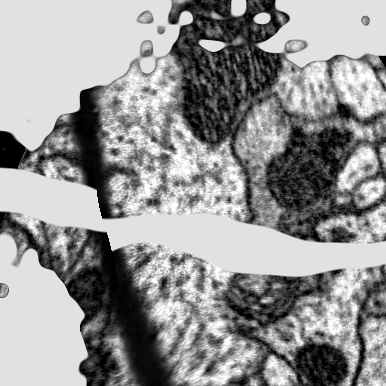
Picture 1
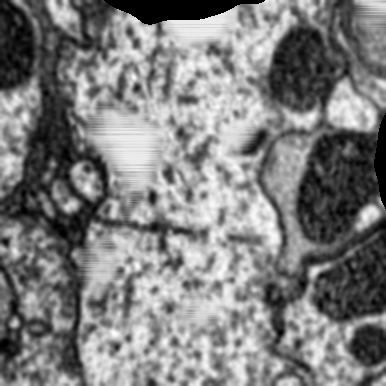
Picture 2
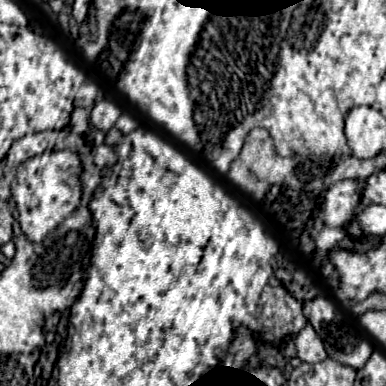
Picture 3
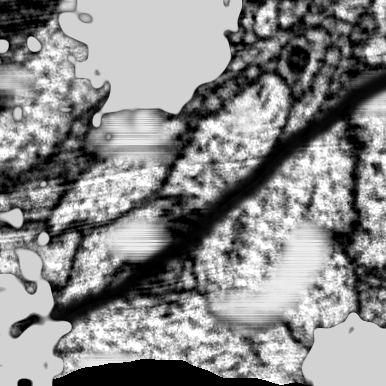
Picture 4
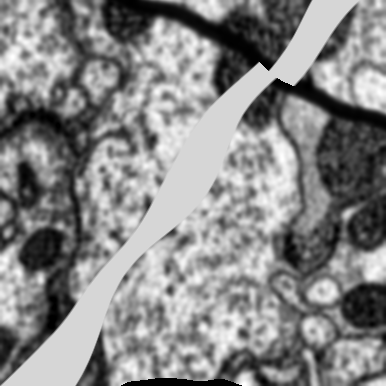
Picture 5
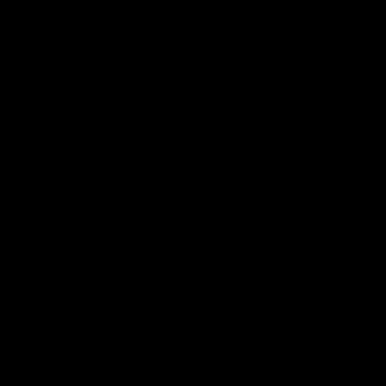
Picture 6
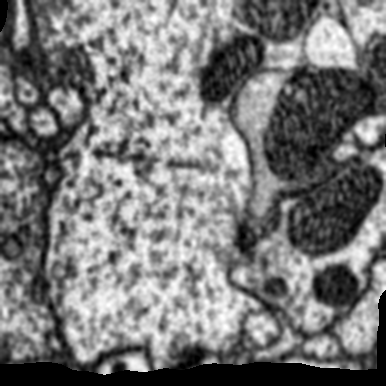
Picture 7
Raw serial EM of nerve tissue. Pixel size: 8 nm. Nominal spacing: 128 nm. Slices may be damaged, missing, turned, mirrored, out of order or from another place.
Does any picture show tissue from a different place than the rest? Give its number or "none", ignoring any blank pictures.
4

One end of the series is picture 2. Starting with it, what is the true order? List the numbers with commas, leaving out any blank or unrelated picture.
2, 7, 5, 1, 3

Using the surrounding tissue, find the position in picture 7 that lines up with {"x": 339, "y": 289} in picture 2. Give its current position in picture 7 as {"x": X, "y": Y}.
{"x": 311, "y": 224}

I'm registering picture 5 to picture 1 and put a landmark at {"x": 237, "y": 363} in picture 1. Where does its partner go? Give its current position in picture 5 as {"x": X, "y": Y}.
{"x": 283, "y": 322}

